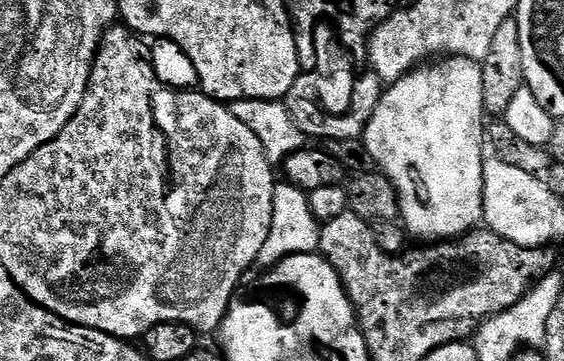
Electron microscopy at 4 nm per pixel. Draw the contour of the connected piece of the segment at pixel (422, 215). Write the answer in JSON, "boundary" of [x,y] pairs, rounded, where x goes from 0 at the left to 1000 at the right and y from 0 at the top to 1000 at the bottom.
{"boundary":[[[791,158],[748,177],[695,227],[674,260],[644,371],[644,413],[663,432],[670,471],[690,493],[706,537],[732,535],[739,512],[723,501],[734,479],[754,546],[718,546],[707,557],[707,601],[723,654],[748,657],[754,673],[780,673],[816,662],[848,632],[858,604],[856,474],[862,427],[853,427],[853,399],[862,399],[863,310],[856,274],[855,183],[832,158]]]}

